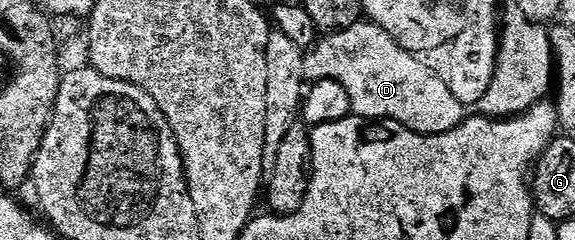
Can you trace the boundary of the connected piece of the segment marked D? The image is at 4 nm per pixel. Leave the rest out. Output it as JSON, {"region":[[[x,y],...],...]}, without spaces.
{"region":[[[361,22],[341,32],[325,35],[305,55],[304,74],[312,82],[333,79],[334,82],[341,83],[350,96],[352,112],[365,120],[393,120],[423,136],[454,130],[463,120],[468,119],[469,109],[464,109],[463,102],[452,93],[451,86],[438,73],[431,72],[420,60],[423,59],[419,55],[406,51],[377,24]]]}

